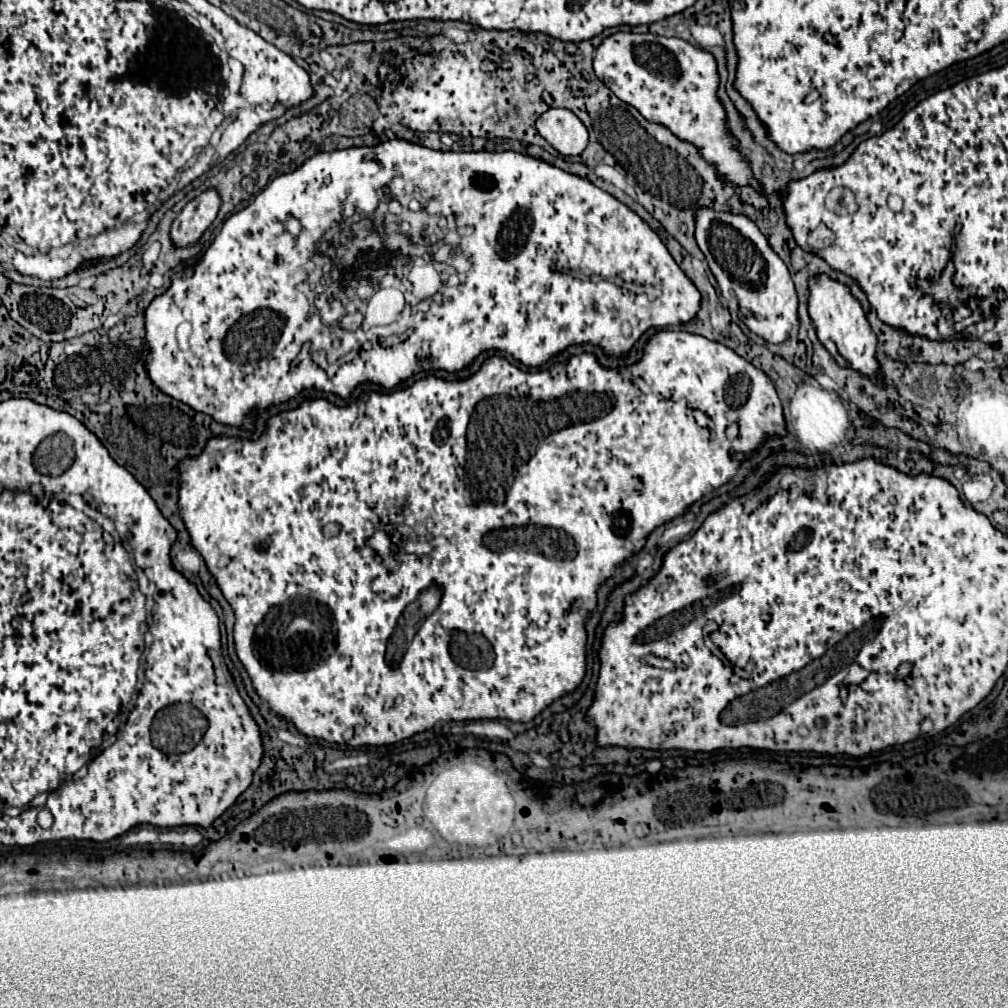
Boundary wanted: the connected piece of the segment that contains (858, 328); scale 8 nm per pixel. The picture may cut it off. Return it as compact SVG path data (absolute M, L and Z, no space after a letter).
M818 275L810 285L808 311L816 327L818 339L830 351L830 355L836 359L840 367L850 367L866 375L868 379L874 379L876 383L882 381L882 371L878 371L878 359L876 359L876 343L878 343L876 333L872 331L860 303L854 299L854 295L844 283L836 283L826 275Z

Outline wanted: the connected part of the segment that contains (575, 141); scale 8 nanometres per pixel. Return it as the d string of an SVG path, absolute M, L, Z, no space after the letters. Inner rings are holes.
M548 109L538 117L536 129L560 155L580 155L588 145L584 123L568 109Z

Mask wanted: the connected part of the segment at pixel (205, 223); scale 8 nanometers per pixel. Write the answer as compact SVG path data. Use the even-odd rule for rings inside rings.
M206 189L194 201L190 201L172 223L170 239L174 247L196 245L202 233L212 225L220 209L220 195L216 189Z

